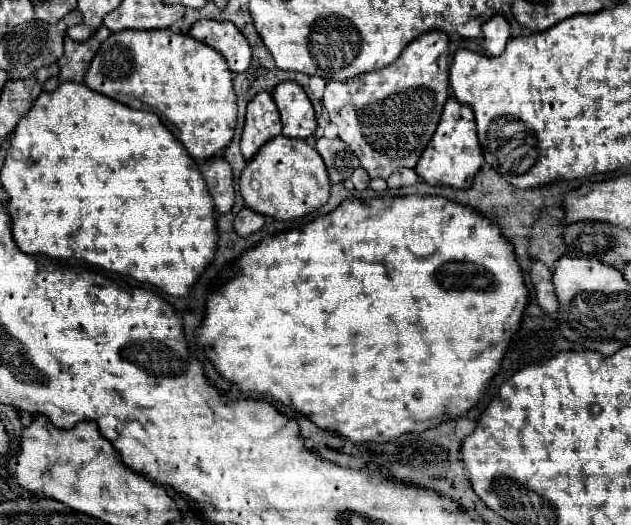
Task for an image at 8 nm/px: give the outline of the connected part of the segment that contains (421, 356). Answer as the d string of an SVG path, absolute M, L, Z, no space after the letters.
M409 195L409 197L374 197L367 200L361 199L345 199L335 211L317 217L313 223L308 223L305 229L291 229L291 231L283 231L277 235L267 235L257 247L247 249L241 259L231 267L231 279L225 281L209 299L207 299L207 311L205 311L205 319L201 323L201 327L197 329L197 337L205 349L205 355L209 357L209 361L217 367L217 371L221 373L221 377L225 377L227 381L239 385L239 389L243 393L261 393L261 395L269 395L277 401L281 401L287 407L293 407L297 413L305 415L307 419L311 419L317 427L321 429L329 429L335 431L337 435L349 439L351 443L385 443L385 441L393 441L403 433L421 433L431 429L433 425L443 423L445 419L455 419L461 417L463 413L467 413L469 409L473 409L485 395L485 389L489 385L489 381L499 373L501 369L501 359L509 347L509 341L513 339L515 331L519 331L521 321L523 321L523 311L529 303L529 289L525 287L525 279L521 273L521 267L515 259L515 249L511 245L511 241L507 237L503 237L501 229L497 229L497 225L493 225L493 221L489 221L487 217L481 217L481 213L473 211L469 205L461 205L461 203L453 203L453 201L445 201L441 197L421 197L421 195Z

